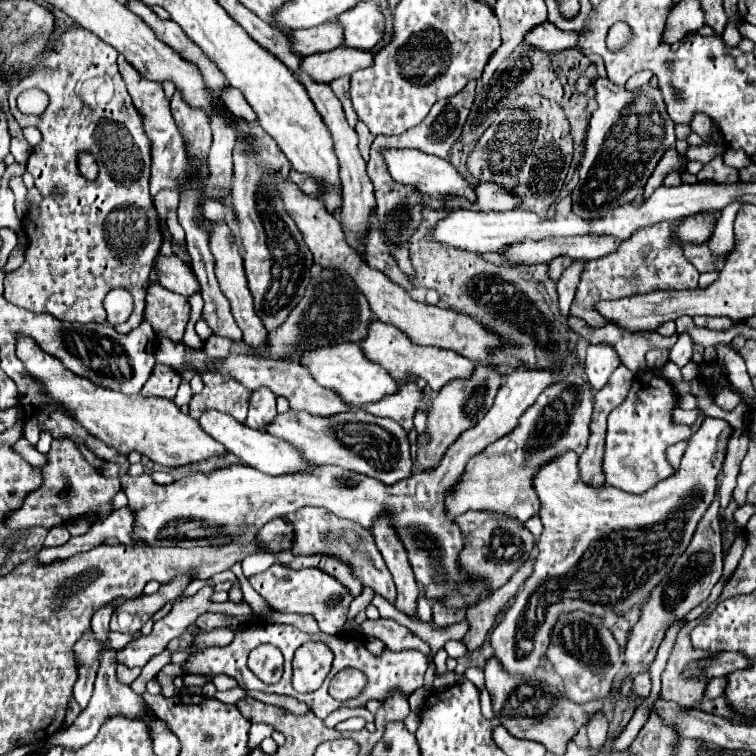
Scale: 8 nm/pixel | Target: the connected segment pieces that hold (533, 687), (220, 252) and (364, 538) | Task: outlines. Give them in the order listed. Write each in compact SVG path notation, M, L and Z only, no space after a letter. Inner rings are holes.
M494 656L486 660L484 674L486 674L486 690L492 696L494 714L496 714L496 718L500 718L502 726L516 738L540 742L552 754L564 754L566 744L578 734L578 730L582 726L586 726L590 722L590 718L594 714L598 714L598 712L610 714L618 702L618 692L612 692L604 700L596 700L596 702L586 702L586 704L570 702L568 698L564 698L560 694L558 688L550 688L550 686L538 682L536 678L508 674L506 670L502 670L498 658L494 658Z
M216 220L212 222L212 232L210 232L210 250L214 254L216 260L216 278L220 282L220 290L222 294L228 298L230 306L232 306L232 314L236 324L240 326L240 330L244 330L244 340L258 350L262 356L268 356L268 344L264 338L264 324L260 322L260 318L254 312L254 302L252 302L252 294L248 290L248 282L246 282L246 274L244 274L244 266L242 266L242 254L238 250L236 238L232 234L232 230L228 228L228 224L224 220ZM248 330L248 332L246 332Z
M300 508L294 518L294 542L292 542L292 554L294 556L308 556L308 554L332 554L334 558L340 558L340 562L348 562L352 566L352 574L360 578L362 586L372 588L376 594L384 596L390 604L396 600L396 586L392 582L392 574L388 574L388 568L384 566L382 556L378 554L378 548L374 544L374 538L370 532L352 532L352 522L344 518L336 518L324 508Z

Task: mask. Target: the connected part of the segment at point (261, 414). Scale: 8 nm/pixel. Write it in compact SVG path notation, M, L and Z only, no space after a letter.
M258 388L252 392L250 410L246 418L246 426L254 430L266 430L268 422L276 418L276 396L268 388Z

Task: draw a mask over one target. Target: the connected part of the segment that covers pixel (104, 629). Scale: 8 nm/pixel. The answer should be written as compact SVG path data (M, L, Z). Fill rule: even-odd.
M106 604L106 606L98 608L98 610L92 614L92 630L94 630L94 634L96 634L100 640L104 640L104 638L108 636L108 632L110 632L108 622L110 622L110 616L112 616L114 608L116 608L116 604Z

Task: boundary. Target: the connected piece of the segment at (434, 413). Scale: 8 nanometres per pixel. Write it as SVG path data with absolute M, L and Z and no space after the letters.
M478 366L470 380L452 380L436 394L436 398L432 400L432 410L428 414L428 422L426 422L426 434L430 436L430 440L426 446L418 448L418 452L416 452L420 470L432 470L432 466L436 466L436 462L440 462L440 458L446 454L448 446L464 430L472 428L480 418L486 416L486 412L494 404L500 382L502 382L502 378L496 368Z

